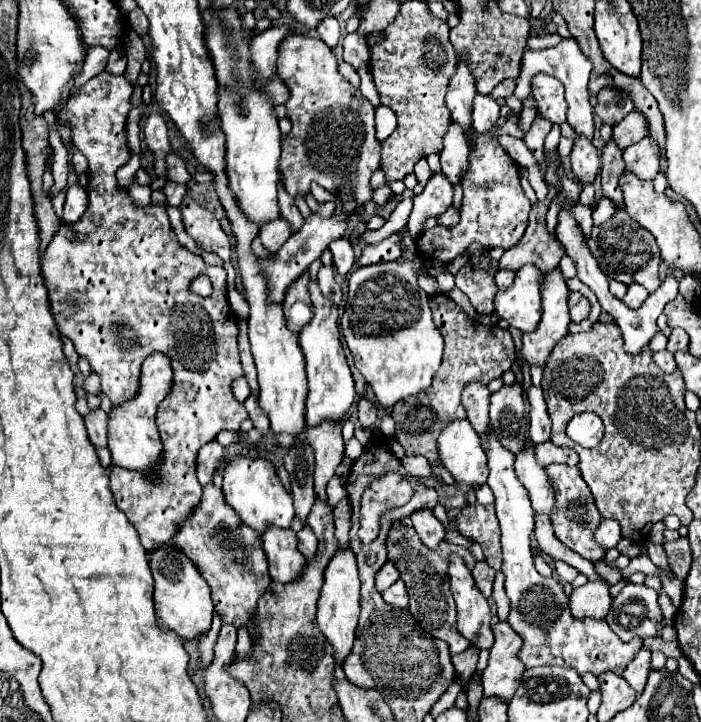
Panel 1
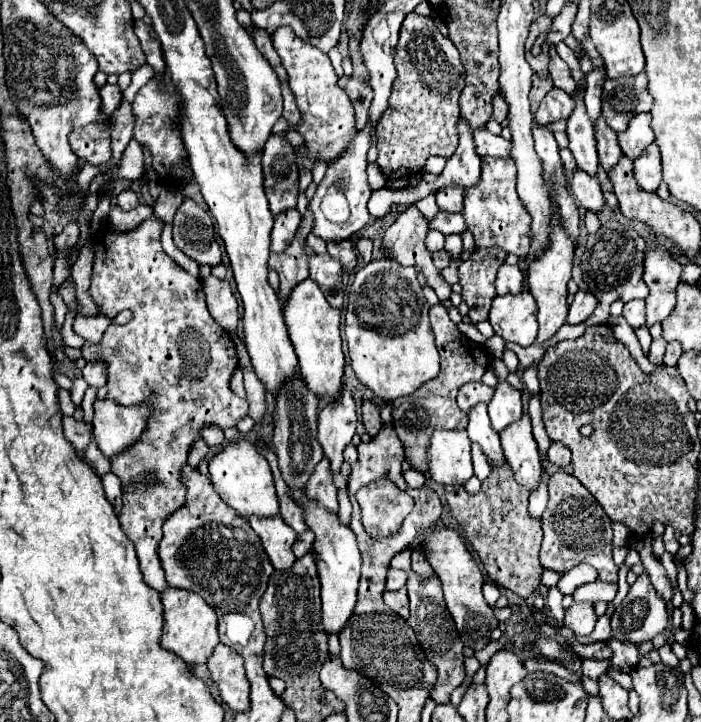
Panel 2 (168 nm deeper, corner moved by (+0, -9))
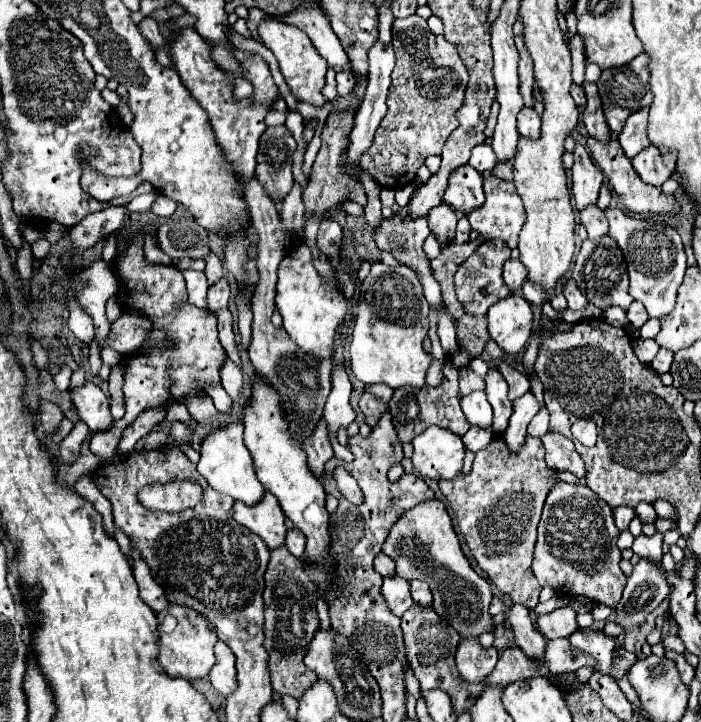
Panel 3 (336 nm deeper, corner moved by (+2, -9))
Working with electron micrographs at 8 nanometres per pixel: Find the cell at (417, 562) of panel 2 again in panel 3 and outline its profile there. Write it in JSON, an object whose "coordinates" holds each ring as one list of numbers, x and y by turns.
{"coordinates":[[411,580,409,584,411,584,411,596,413,596,415,602,419,602,419,604,431,604,433,598,431,598,431,588,429,588,427,582,423,582,423,580]]}

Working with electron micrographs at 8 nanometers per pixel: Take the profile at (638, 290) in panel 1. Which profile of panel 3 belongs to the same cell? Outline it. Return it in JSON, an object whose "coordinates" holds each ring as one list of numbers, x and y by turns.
{"coordinates":[[633,302,633,304,627,308,627,318,629,318,629,322,631,322,633,328,641,328,641,326,649,320,647,310,645,310,643,304,639,304,639,302]]}

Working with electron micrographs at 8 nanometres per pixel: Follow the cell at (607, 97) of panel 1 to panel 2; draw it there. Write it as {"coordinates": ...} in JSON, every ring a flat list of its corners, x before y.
{"coordinates":[[645,72,613,80,607,78,603,84,601,104,607,126,615,132,623,132,635,114,649,112,653,106,653,98,647,92]]}

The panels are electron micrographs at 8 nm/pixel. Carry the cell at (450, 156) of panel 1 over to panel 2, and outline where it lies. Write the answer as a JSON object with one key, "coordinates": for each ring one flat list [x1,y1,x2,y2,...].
{"coordinates":[[453,186,437,192,437,204,445,212,461,212,463,210,463,190]]}

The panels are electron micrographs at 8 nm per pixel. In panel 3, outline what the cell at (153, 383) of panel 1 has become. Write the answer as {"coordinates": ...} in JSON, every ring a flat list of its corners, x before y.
{"coordinates":[[85,382,83,388,73,390,73,404,77,414,93,432,105,432,115,422,115,418,111,416,109,398,93,382]]}

